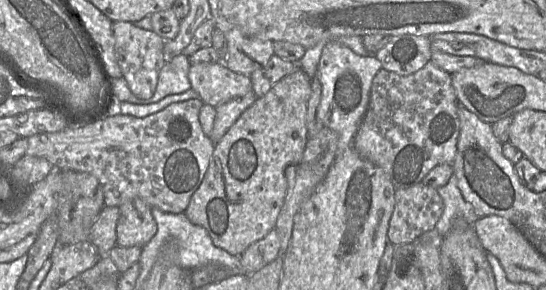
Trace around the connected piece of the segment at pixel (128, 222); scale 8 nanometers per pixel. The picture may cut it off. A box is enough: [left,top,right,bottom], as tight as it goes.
[117,198,157,247]

